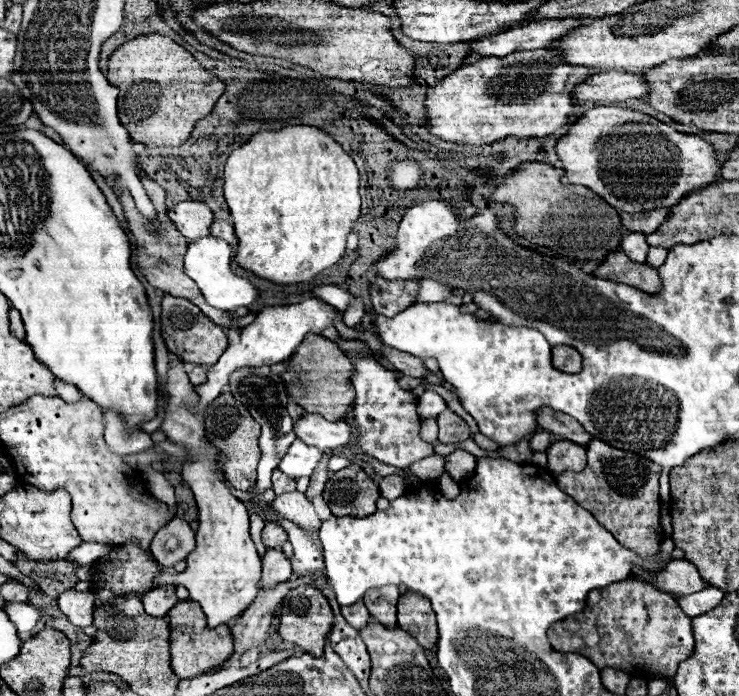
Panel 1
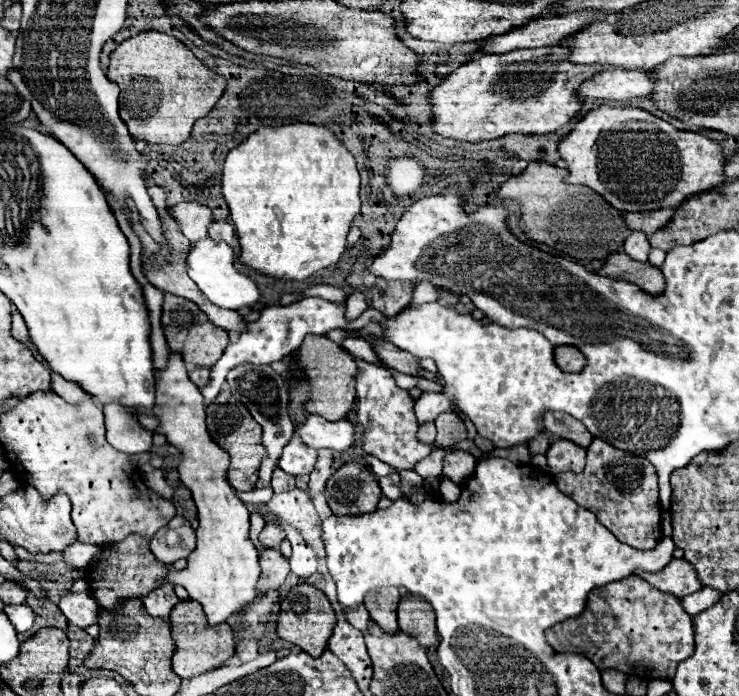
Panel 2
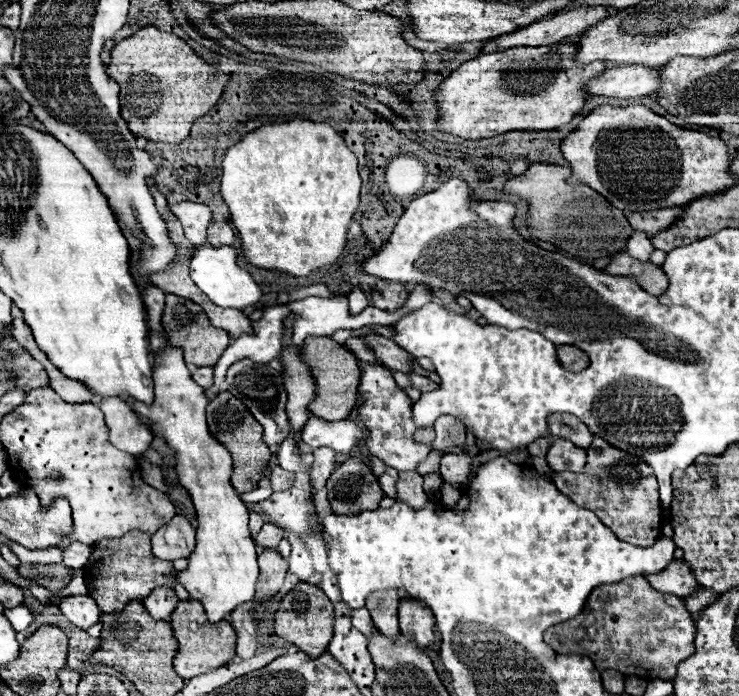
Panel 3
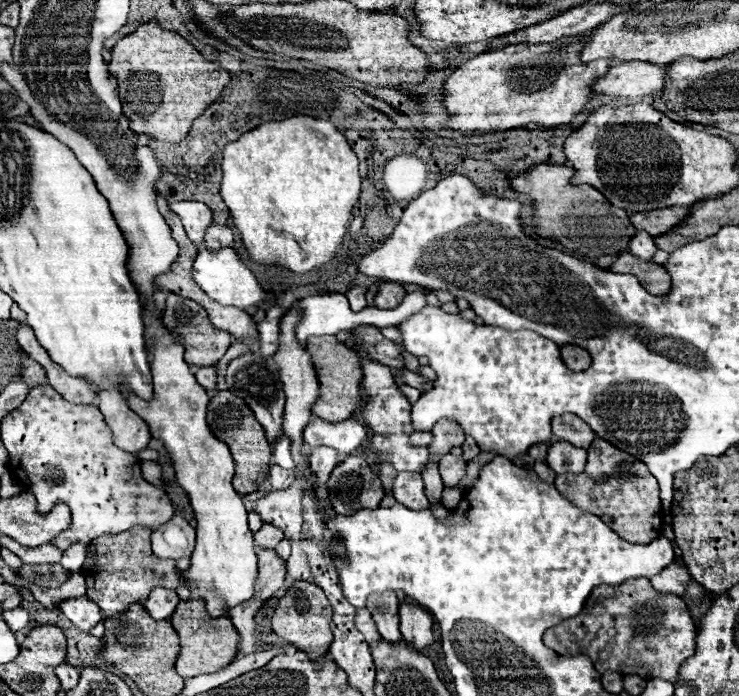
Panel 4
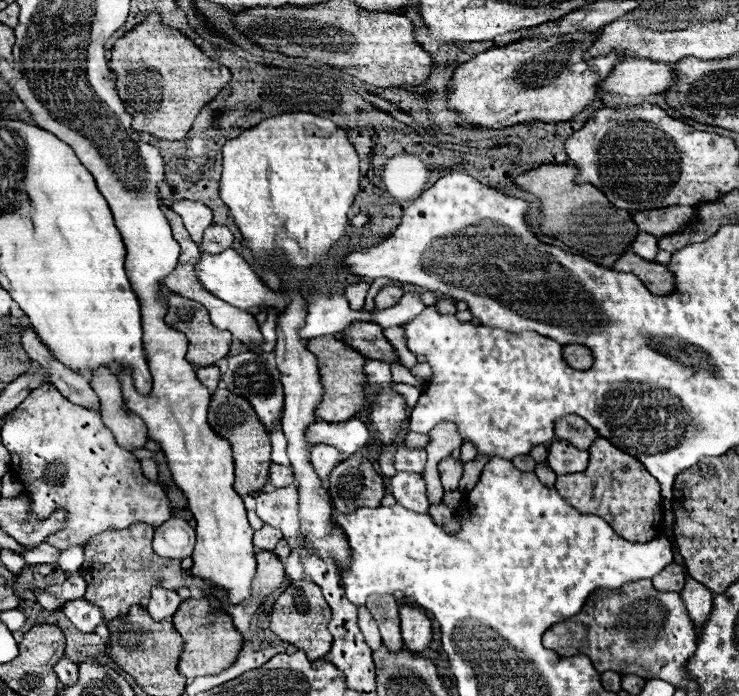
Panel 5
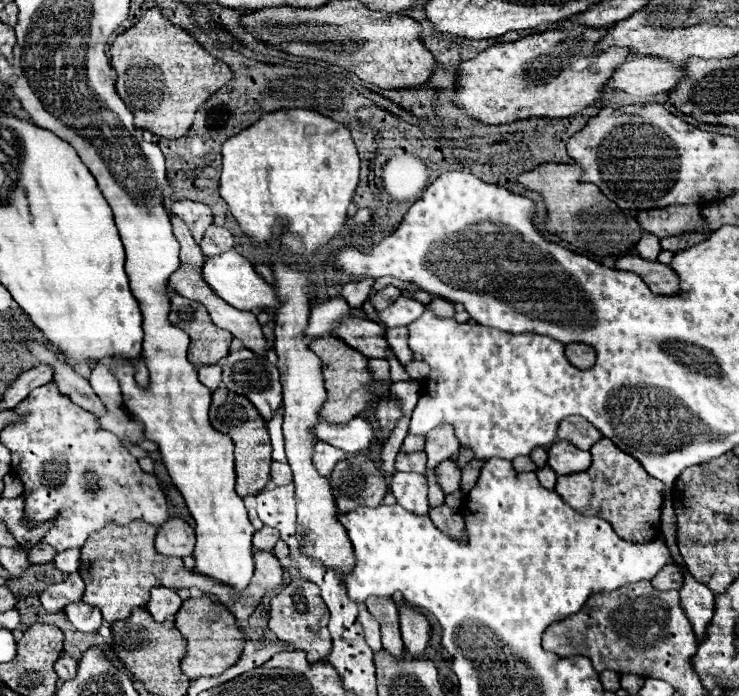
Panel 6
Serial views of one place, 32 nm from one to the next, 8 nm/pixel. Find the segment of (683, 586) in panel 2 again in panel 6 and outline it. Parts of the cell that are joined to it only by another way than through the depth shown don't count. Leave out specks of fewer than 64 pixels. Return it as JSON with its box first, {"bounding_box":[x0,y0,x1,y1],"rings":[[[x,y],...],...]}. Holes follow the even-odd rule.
{"bounding_box":[650,564,684,590],"rings":[[[666,564],[650,582],[656,590],[680,590],[684,578],[682,578],[682,570],[676,564]]]}

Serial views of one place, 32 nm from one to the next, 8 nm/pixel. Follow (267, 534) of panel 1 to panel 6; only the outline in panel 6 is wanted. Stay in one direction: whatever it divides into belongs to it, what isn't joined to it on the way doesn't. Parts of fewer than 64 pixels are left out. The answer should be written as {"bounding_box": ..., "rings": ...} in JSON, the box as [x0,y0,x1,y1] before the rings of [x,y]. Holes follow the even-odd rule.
{"bounding_box":[254,528,278,550],"rings":[[[260,528],[254,532],[254,548],[256,550],[272,550],[274,544],[278,542],[278,534],[274,532],[274,528]]]}

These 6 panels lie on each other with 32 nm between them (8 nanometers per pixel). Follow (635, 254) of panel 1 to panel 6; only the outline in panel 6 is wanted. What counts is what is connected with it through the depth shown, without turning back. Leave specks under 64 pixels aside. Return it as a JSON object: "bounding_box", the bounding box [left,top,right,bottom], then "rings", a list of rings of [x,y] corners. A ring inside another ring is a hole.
{"bounding_box":[636,234,662,262],"rings":[[[644,234],[642,240],[636,244],[636,250],[638,250],[638,254],[640,254],[644,260],[654,262],[654,260],[658,260],[658,254],[662,252],[662,248],[660,248],[660,238],[654,236],[654,234]]]}

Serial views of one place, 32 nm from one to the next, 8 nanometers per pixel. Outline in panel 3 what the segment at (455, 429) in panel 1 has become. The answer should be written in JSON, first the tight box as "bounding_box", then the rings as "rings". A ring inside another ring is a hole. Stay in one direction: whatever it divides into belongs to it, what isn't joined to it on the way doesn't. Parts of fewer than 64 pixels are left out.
{"bounding_box":[430,416,466,454],"rings":[[[440,416],[434,424],[434,432],[436,432],[436,438],[430,446],[432,450],[438,450],[442,454],[452,452],[454,448],[466,442],[466,430],[454,416]]]}

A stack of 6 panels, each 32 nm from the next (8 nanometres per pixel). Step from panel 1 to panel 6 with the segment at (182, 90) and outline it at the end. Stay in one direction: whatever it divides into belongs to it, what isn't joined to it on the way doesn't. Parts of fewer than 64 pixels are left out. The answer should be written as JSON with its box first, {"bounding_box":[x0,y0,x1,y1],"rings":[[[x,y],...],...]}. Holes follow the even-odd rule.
{"bounding_box":[110,8,232,140],"rings":[[[160,8],[146,10],[132,28],[118,34],[110,52],[110,64],[118,72],[116,90],[134,114],[134,126],[170,140],[190,130],[198,106],[232,76],[228,64],[208,54],[188,30],[174,26]]]}

